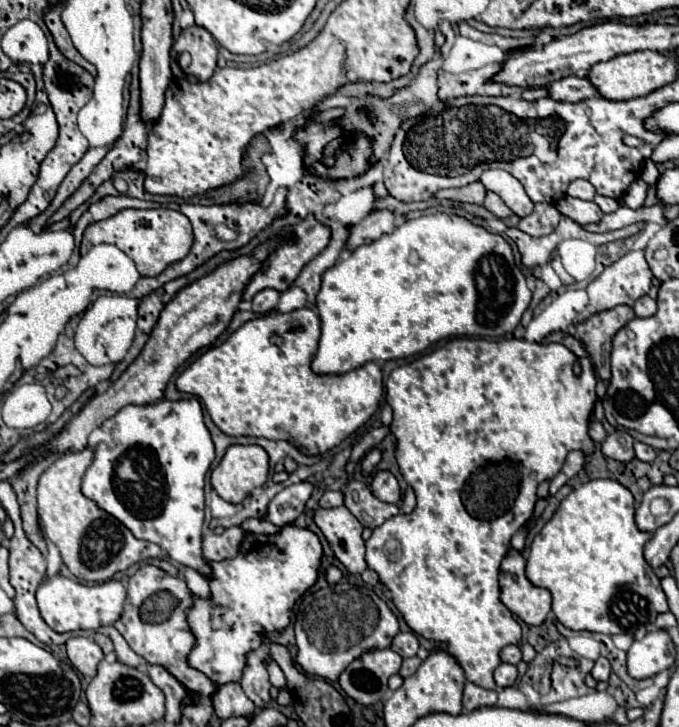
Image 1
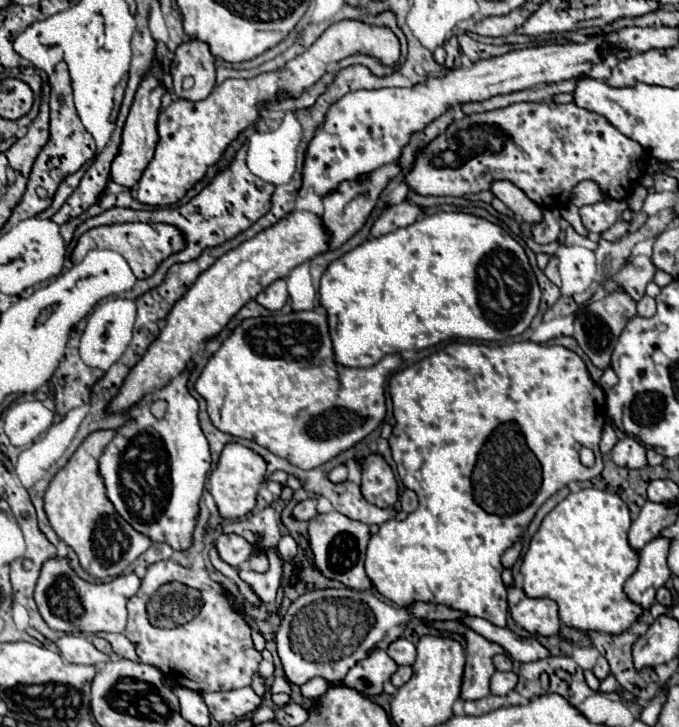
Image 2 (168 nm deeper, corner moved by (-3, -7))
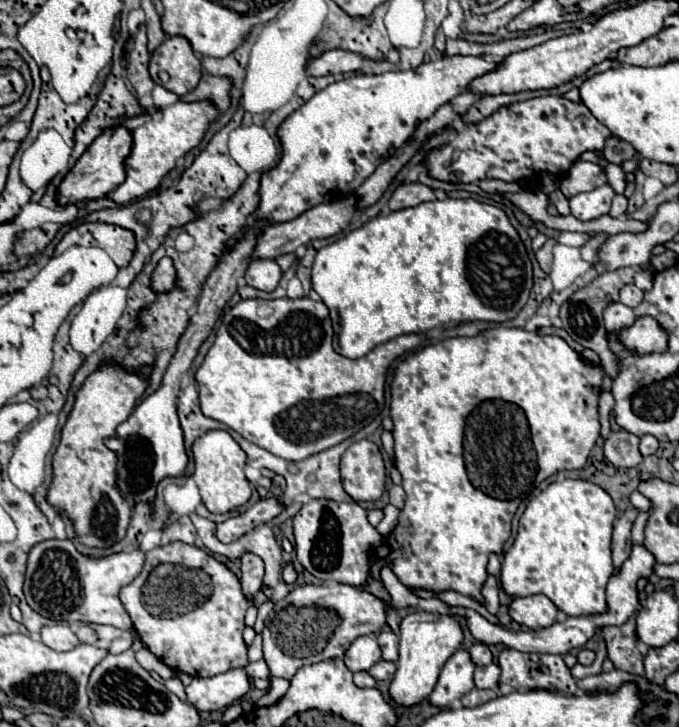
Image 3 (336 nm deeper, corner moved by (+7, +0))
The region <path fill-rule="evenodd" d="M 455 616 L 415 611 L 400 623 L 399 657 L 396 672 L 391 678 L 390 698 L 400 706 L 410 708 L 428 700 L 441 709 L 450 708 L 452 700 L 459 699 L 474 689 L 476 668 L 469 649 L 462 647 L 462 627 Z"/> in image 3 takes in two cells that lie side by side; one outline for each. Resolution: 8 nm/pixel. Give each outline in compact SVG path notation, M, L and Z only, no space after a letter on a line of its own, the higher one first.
M415 611L400 623L399 657L396 672L391 678L390 698L400 706L410 708L422 704L434 691L440 671L447 660L462 647L462 627L455 616Z
M460 647L455 655L444 664L434 691L427 700L441 709L450 708L452 700L458 703L459 699L474 689L474 671L476 668L469 649Z

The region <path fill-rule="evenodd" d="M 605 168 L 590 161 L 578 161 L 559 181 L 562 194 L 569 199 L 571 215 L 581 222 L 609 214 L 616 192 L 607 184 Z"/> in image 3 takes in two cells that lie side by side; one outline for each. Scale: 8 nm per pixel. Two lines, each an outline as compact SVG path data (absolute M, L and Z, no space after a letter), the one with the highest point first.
M578 161L572 165L568 173L559 181L562 194L566 198L572 198L582 192L590 192L608 182L605 168L590 161Z
M607 183L590 192L576 194L569 198L571 215L581 222L589 222L589 220L609 214L615 195L616 192Z

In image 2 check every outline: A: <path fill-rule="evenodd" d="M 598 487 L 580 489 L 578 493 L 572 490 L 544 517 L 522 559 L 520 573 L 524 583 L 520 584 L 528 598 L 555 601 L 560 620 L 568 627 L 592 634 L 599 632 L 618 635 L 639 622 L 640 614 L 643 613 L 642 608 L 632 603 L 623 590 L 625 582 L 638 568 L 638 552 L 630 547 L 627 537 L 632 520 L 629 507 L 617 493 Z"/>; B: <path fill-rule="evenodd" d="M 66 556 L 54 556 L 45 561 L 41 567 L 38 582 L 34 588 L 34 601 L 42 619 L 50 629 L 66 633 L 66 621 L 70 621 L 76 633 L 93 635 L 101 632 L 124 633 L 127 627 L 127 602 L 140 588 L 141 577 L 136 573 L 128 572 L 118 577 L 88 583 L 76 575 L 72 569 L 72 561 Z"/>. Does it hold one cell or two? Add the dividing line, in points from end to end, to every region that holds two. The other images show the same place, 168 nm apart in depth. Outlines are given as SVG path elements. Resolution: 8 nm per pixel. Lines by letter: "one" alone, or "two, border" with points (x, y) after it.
A: one
B: one

